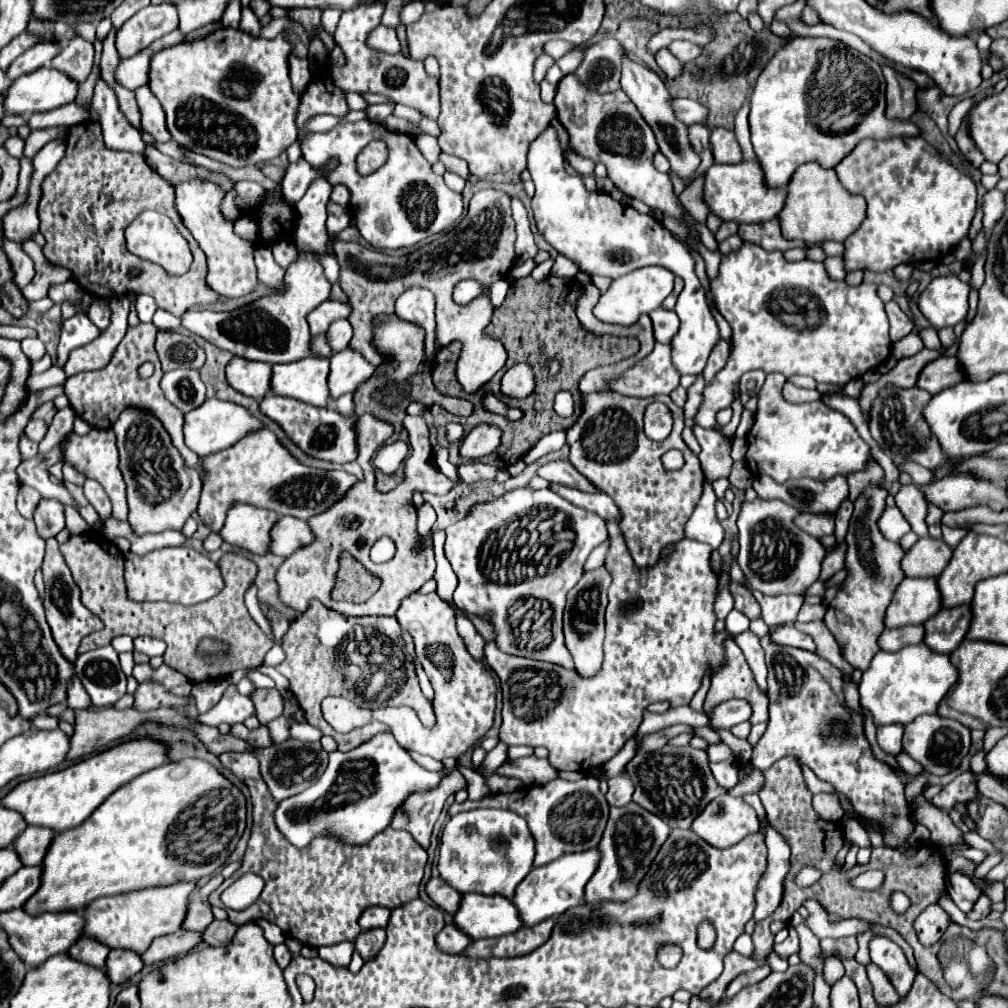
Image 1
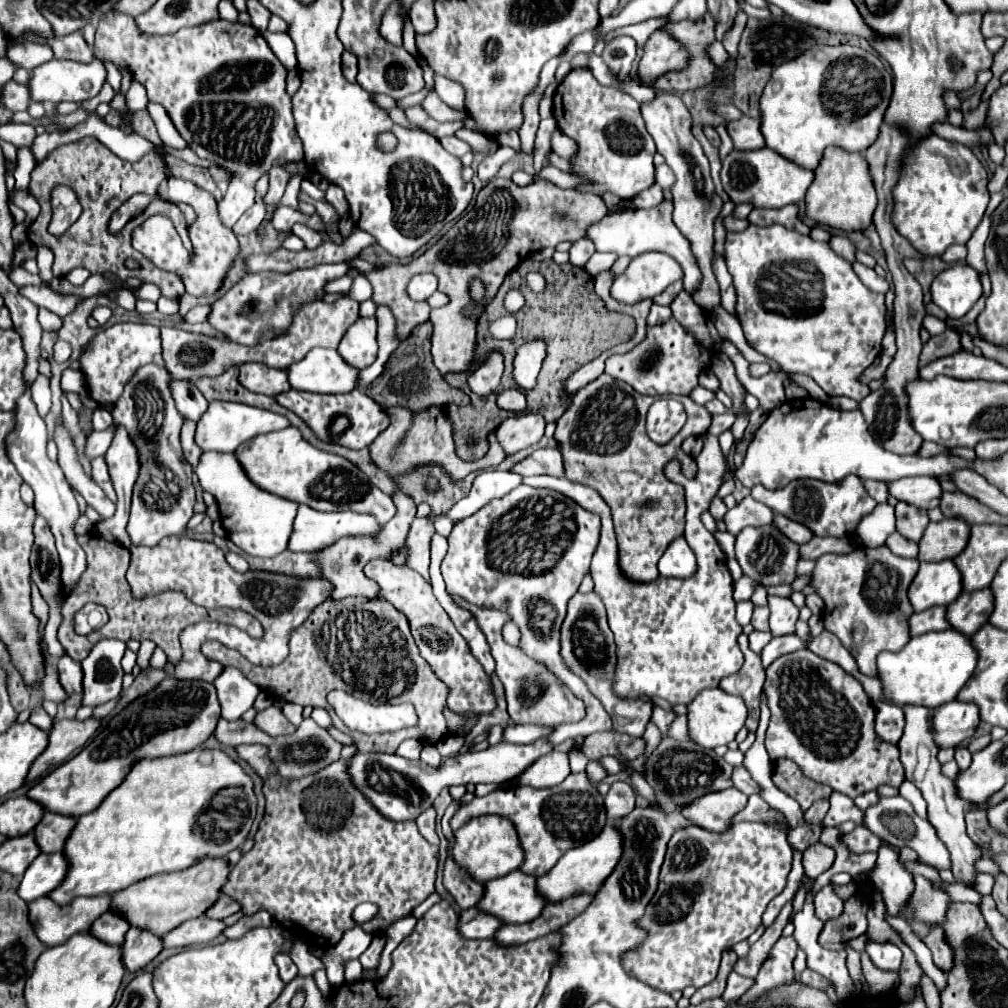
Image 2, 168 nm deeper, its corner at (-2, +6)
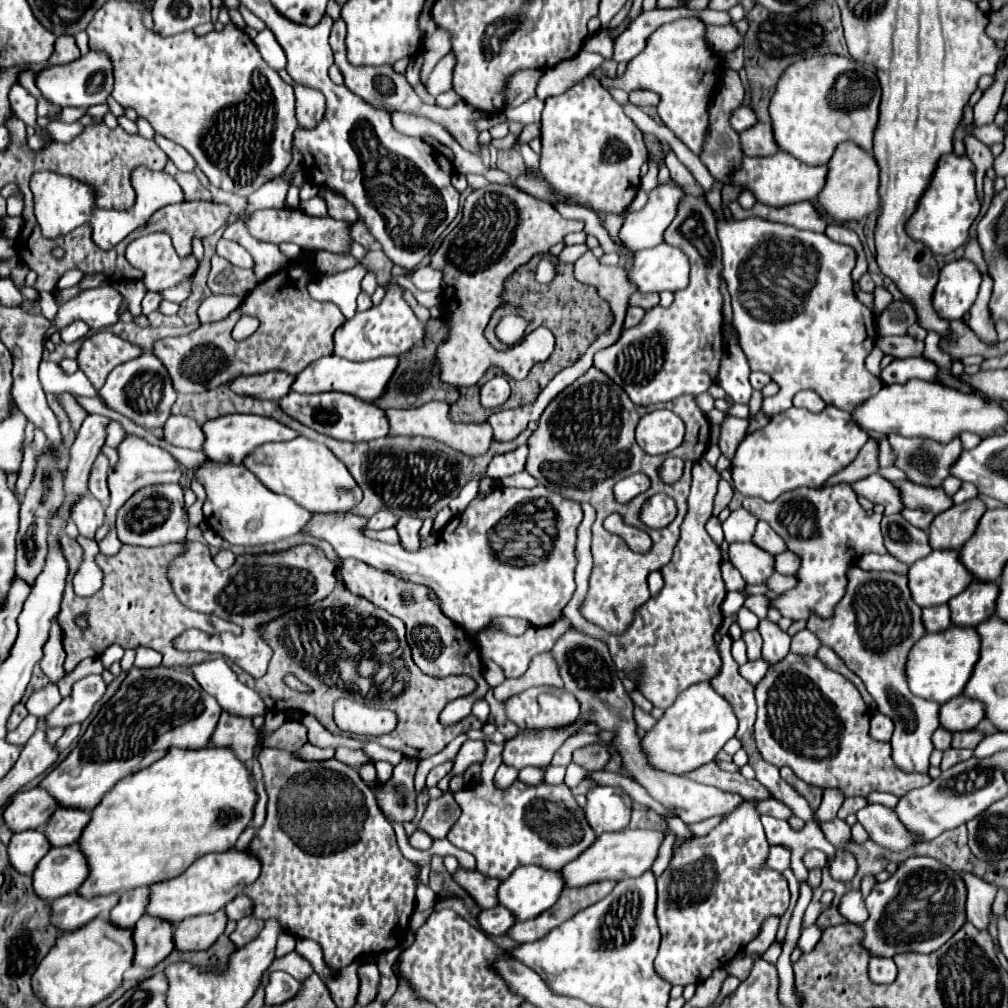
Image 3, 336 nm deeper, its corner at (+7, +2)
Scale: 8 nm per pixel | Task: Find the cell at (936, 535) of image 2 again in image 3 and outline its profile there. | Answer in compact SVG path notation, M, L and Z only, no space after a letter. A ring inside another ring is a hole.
M979 497L939 513L929 527L929 545L937 551L959 551L963 543L973 535L983 513L985 503Z

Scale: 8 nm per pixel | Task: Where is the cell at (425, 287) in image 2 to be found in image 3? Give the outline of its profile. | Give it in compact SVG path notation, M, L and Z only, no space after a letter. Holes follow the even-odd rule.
M423 265L411 275L411 281L419 291L437 291L441 287L441 271Z

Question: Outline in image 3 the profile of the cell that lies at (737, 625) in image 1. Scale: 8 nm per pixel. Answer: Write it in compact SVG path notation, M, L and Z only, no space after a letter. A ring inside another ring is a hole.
M729 591L725 601L723 601L723 617L725 619L731 619L733 615L737 615L737 611L741 609L745 597L741 597L737 591Z

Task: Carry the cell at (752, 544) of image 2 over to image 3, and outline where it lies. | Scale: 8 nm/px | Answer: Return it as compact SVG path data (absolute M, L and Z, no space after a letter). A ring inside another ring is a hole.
M731 543L729 561L739 569L747 585L761 585L775 573L775 557L755 543Z

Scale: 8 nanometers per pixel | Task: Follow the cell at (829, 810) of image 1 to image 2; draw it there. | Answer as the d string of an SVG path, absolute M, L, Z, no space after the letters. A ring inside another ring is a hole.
M818 801L818 803L814 803L814 805L804 813L804 821L806 821L806 823L820 823L826 813L828 813L828 801Z

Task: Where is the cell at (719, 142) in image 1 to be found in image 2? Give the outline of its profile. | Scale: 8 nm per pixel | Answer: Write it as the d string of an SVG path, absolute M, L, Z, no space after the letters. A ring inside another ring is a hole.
M742 117L738 121L728 123L728 133L734 141L736 149L760 149L766 145L764 135L760 131L760 121L752 117Z

